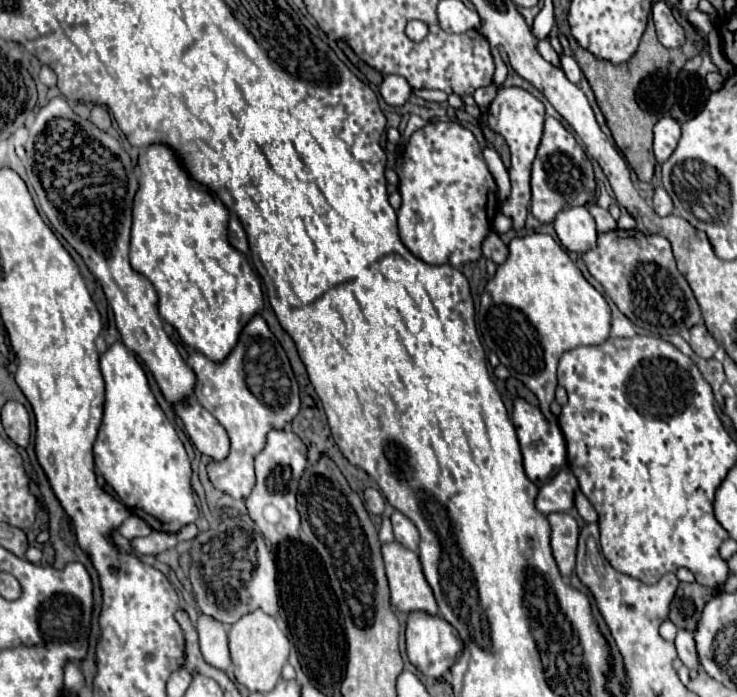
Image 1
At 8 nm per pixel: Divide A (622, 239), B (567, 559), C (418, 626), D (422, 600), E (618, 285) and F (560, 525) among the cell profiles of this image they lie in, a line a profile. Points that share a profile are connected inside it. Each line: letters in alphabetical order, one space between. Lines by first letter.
A E
B F
C
D

